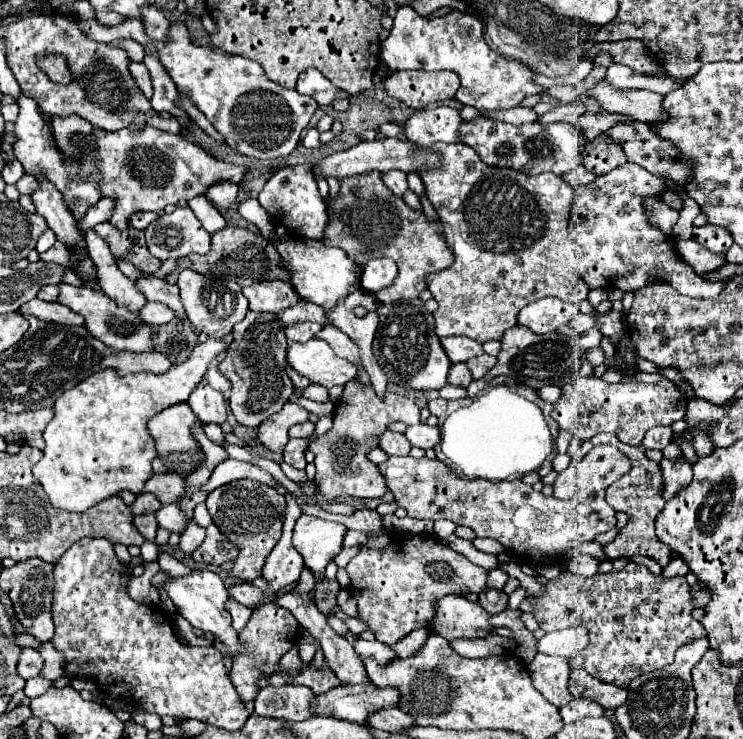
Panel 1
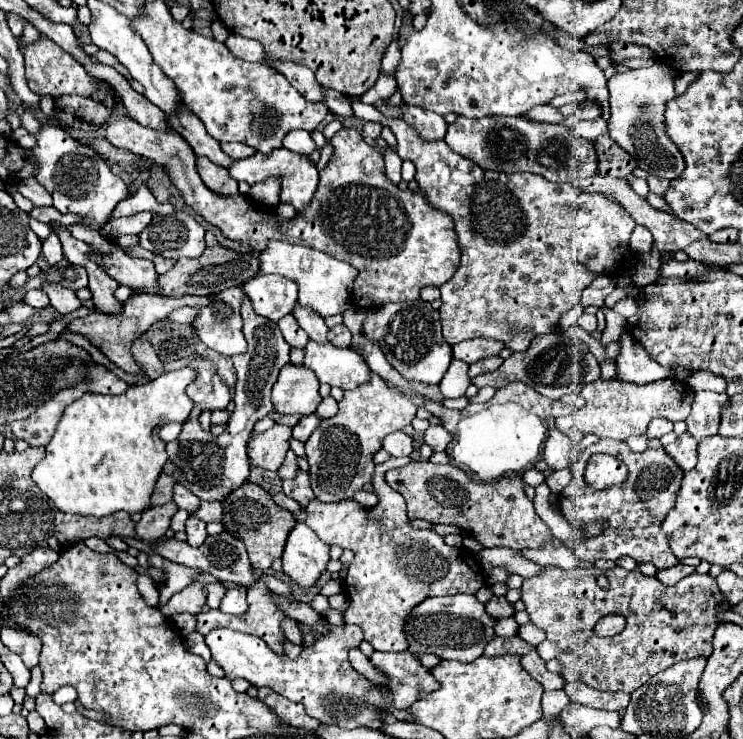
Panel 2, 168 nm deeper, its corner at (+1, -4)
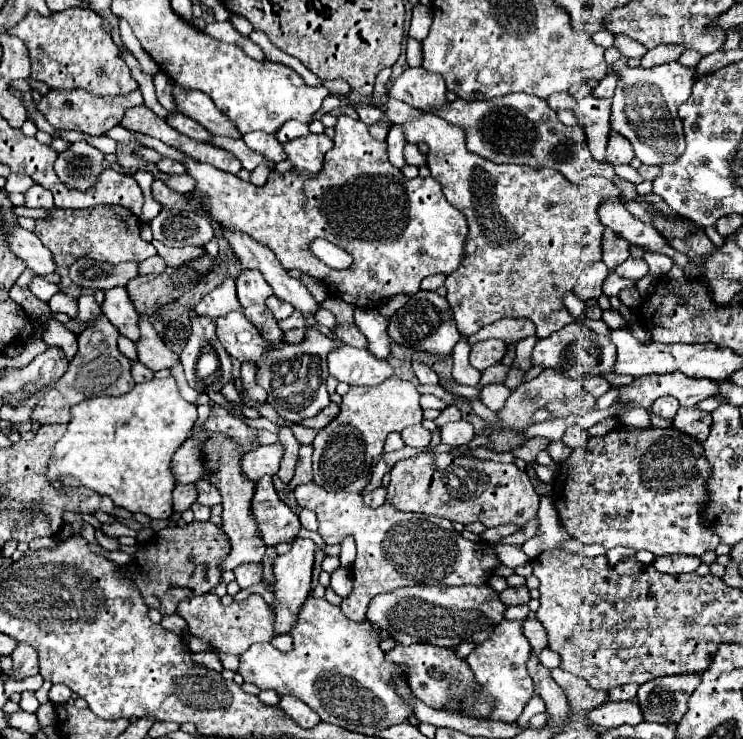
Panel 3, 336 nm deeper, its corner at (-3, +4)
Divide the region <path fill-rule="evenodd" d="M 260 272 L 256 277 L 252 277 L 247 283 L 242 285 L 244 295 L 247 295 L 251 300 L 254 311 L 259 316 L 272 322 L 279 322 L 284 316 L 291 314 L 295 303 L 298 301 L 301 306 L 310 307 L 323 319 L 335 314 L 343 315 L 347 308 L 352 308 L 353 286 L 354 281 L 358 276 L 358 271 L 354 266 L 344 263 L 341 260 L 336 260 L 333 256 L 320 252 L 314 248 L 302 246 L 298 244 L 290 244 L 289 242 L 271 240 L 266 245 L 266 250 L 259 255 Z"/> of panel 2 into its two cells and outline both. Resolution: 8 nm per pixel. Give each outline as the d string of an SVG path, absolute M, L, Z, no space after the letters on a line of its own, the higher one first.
M271 240L266 245L265 252L259 255L259 267L260 272L256 276L278 274L295 280L299 304L310 307L323 319L335 314L343 315L347 308L355 306L353 286L358 276L357 269L325 252L289 242Z
M278 274L252 277L241 287L251 300L254 311L275 323L291 314L298 301L295 280Z

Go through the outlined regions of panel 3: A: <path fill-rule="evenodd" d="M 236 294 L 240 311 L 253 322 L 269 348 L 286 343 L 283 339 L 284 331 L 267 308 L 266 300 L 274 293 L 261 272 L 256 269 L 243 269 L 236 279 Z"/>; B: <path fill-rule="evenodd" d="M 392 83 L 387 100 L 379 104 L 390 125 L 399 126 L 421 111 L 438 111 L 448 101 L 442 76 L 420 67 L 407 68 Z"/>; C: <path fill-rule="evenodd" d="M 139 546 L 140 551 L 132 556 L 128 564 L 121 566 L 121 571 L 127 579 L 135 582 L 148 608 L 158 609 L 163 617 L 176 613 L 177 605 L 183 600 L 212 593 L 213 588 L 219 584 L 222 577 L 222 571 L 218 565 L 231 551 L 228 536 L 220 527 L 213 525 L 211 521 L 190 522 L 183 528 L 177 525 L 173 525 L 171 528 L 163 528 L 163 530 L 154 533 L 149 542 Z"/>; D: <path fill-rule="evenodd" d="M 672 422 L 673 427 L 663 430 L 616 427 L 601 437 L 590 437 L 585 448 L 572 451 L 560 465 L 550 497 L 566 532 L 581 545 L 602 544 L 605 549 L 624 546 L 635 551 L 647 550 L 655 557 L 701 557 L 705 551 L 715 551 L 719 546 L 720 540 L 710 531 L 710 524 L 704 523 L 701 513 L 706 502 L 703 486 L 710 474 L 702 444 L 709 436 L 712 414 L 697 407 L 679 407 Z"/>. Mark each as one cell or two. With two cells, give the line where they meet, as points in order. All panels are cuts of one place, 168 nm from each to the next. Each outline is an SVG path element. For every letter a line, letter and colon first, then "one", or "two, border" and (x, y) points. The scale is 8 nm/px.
A: one
B: two, border (388, 97), (392, 96), (401, 99), (410, 106), (421, 110)
C: one
D: two, border (671, 427), (674, 427), (701, 445)

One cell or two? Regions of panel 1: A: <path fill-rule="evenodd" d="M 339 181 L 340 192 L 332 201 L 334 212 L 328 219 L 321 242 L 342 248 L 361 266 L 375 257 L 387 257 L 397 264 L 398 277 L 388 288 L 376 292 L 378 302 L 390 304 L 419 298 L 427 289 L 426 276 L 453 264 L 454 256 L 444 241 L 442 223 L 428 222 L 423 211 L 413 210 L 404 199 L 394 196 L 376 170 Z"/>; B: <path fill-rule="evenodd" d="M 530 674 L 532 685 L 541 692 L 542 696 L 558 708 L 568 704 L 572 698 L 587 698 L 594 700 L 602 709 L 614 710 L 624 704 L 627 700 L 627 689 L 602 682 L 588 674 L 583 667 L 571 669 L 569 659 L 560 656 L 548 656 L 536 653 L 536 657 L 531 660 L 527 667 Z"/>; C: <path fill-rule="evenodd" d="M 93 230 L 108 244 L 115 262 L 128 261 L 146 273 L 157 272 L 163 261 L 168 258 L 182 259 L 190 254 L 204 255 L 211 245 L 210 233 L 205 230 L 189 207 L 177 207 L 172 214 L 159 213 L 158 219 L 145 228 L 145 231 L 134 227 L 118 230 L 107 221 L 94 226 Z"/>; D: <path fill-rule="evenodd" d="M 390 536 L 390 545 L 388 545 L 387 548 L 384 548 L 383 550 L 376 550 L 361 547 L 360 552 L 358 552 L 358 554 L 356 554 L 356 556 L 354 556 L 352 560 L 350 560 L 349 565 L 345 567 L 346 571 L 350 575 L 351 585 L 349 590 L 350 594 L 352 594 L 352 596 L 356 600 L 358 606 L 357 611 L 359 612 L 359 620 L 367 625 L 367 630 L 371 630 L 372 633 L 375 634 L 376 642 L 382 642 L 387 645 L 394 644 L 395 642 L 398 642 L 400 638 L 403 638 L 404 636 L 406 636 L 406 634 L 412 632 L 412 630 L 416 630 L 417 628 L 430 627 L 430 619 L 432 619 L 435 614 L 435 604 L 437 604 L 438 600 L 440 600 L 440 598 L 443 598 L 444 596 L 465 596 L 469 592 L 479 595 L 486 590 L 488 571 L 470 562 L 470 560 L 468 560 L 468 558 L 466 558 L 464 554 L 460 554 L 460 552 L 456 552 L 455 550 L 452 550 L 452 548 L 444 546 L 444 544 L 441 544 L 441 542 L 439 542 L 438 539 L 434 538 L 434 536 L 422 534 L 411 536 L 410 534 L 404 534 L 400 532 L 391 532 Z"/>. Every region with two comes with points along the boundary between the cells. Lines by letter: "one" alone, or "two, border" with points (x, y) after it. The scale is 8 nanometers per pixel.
A: one
B: two, border (571, 669), (567, 688), (572, 697)
C: two, border (145, 231), (144, 239), (148, 251), (162, 261)
D: one

